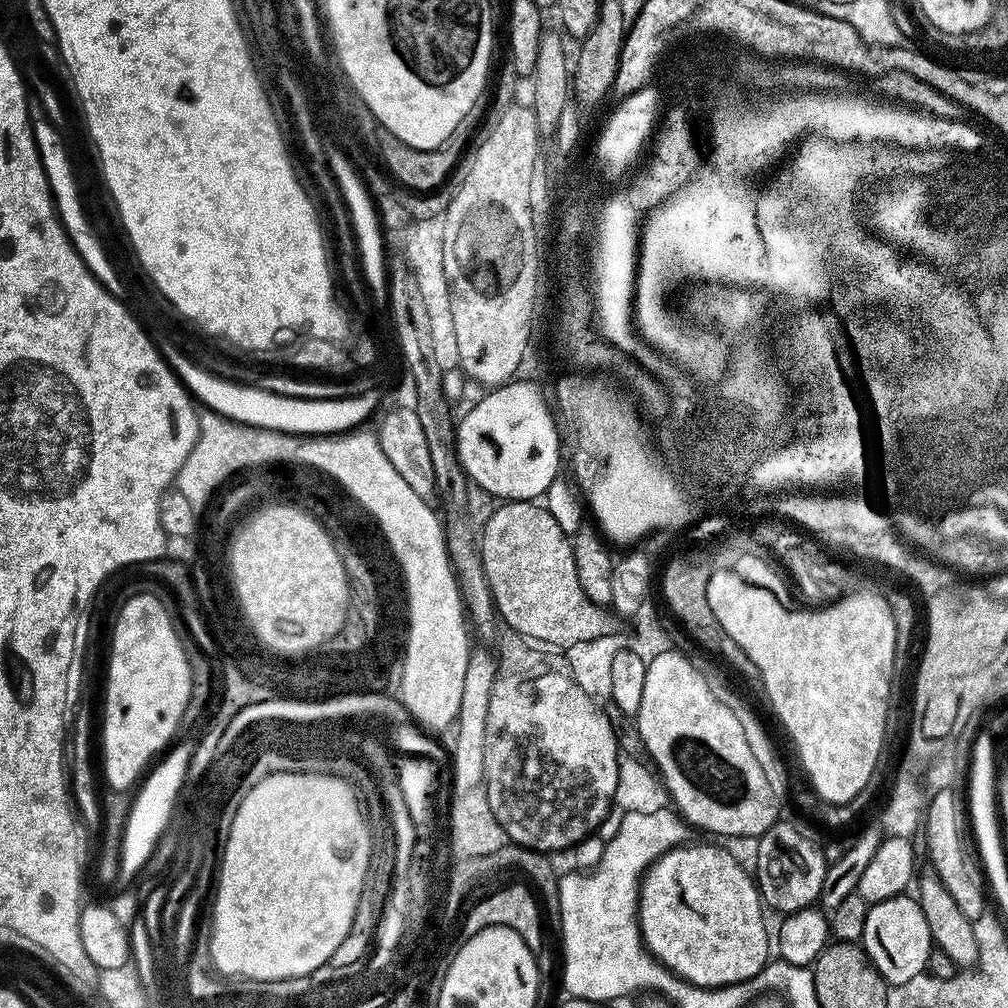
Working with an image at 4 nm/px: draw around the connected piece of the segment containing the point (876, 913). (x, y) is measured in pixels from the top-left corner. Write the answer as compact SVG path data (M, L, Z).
M901 894L871 905L866 914L866 932L862 941L865 954L889 985L905 984L914 974L925 971L934 943L917 897Z

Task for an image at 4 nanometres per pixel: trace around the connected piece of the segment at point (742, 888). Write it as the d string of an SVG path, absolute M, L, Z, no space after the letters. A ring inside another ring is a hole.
M691 844L671 848L666 855L659 856L644 874L640 886L640 906L638 909L640 934L644 946L665 968L676 973L680 979L689 980L691 984L697 984L700 988L725 988L728 984L742 984L745 980L753 980L770 960L768 954L770 928L768 932L768 924L764 921L766 905L760 898L760 889L755 879L750 875L749 869L736 861L724 847L715 846L715 848L711 848L708 844Z

